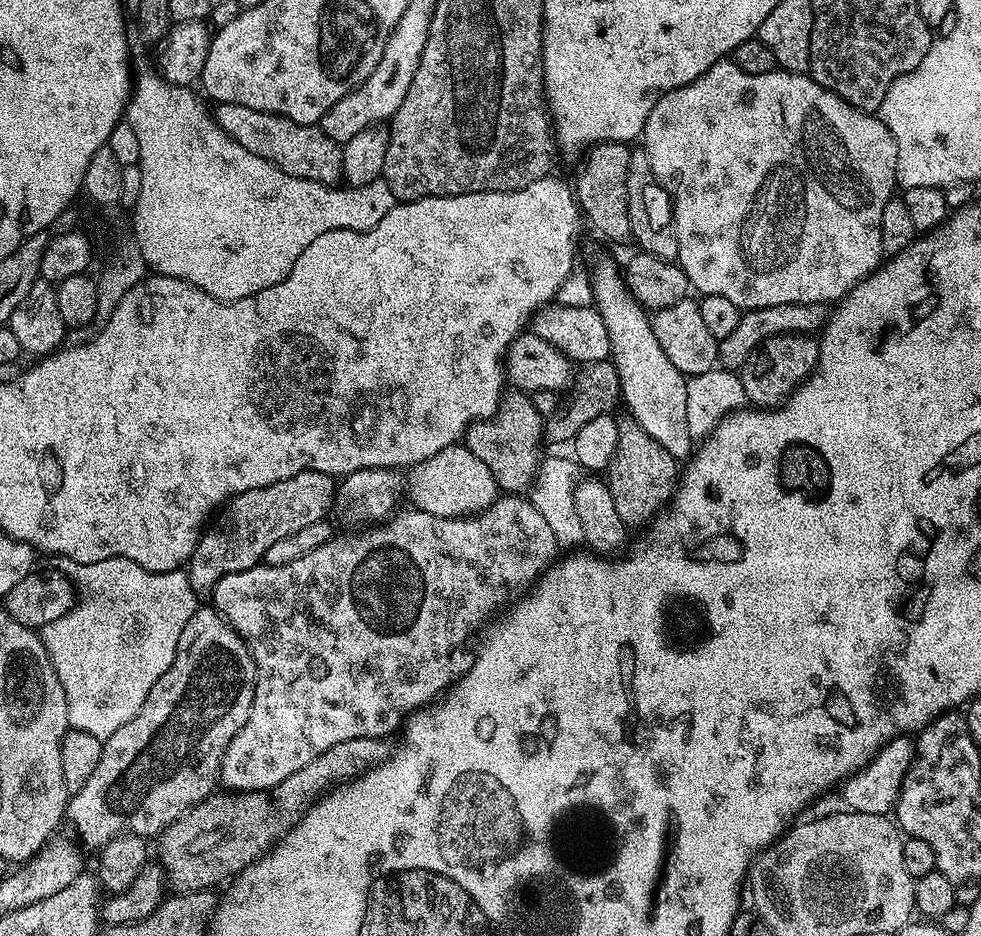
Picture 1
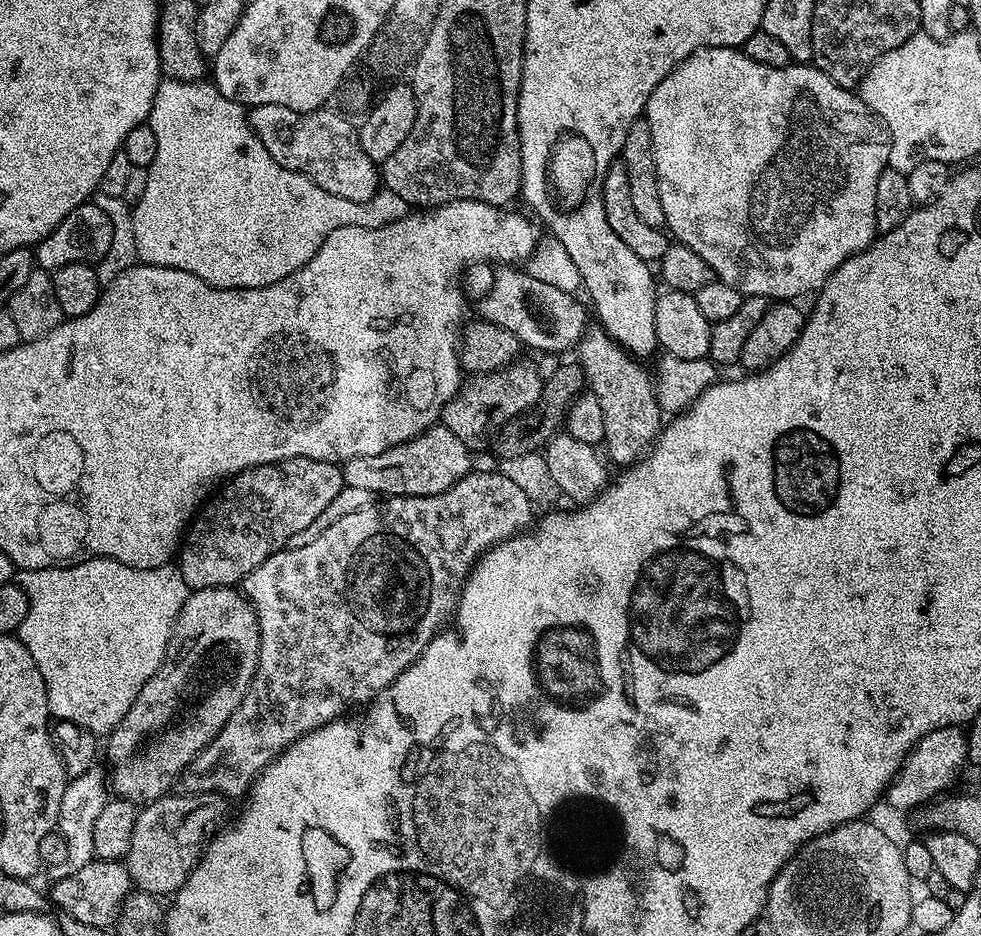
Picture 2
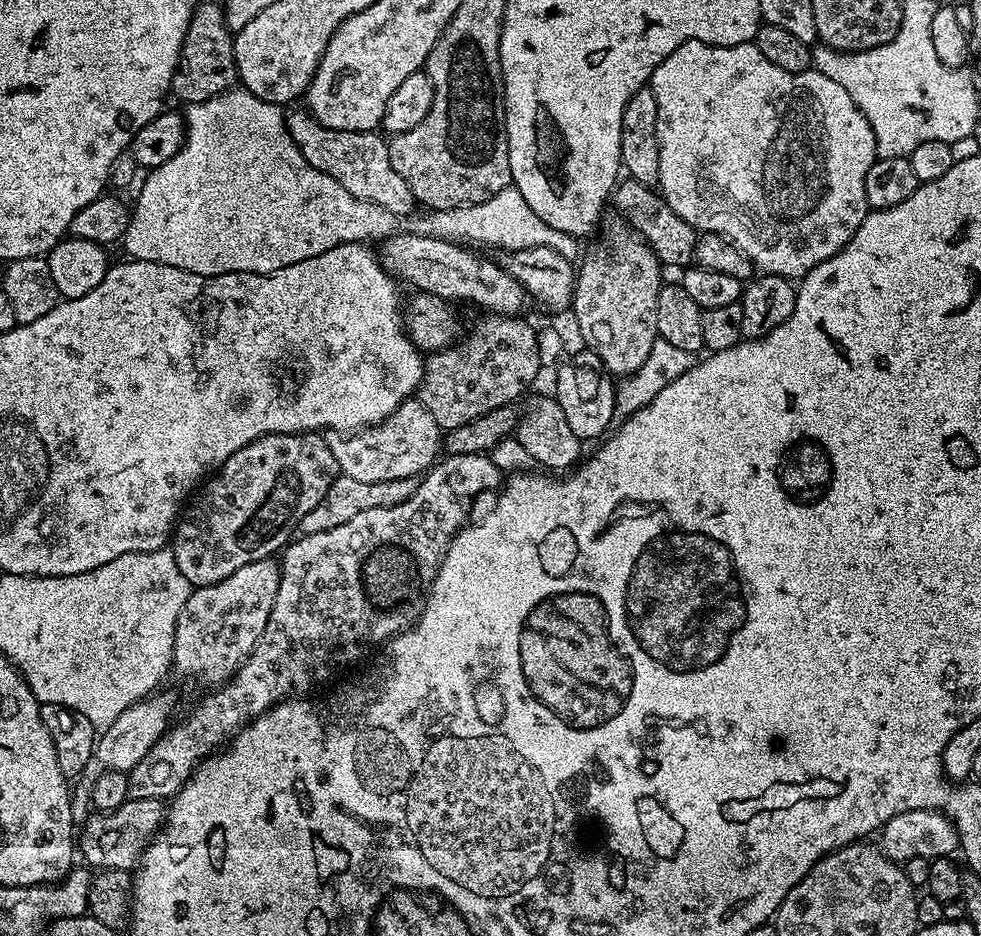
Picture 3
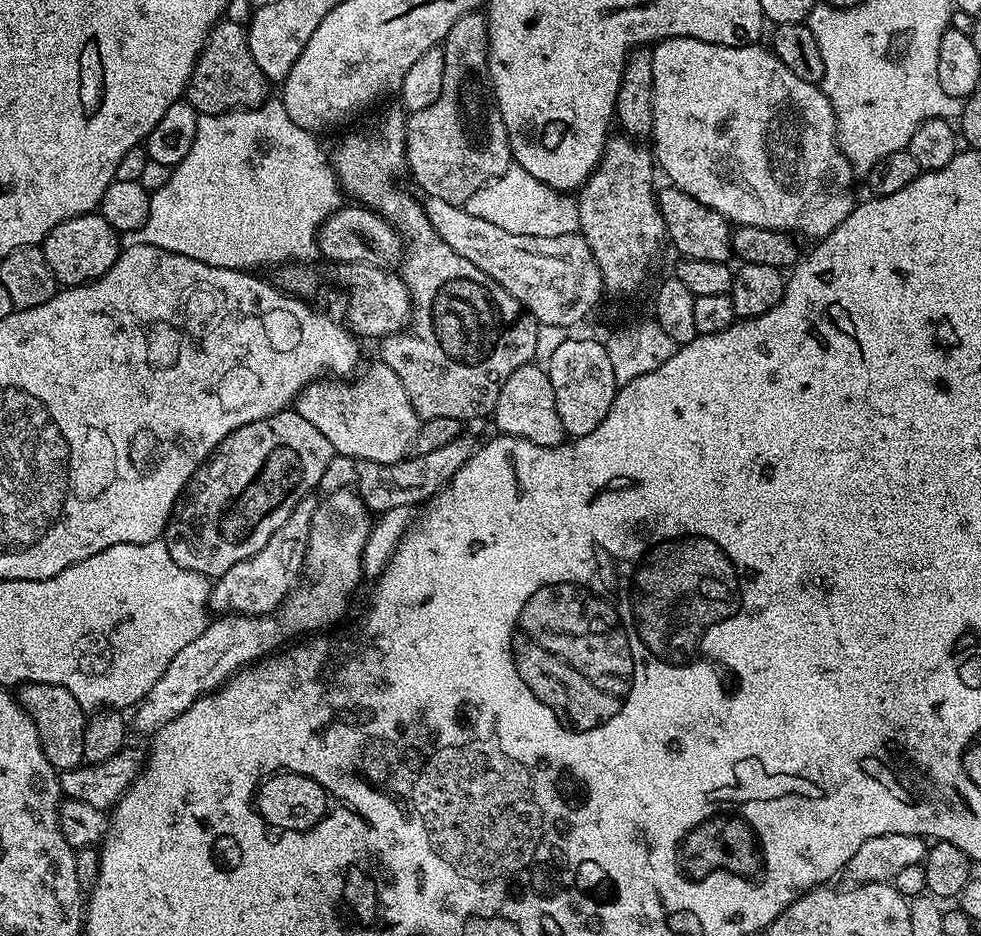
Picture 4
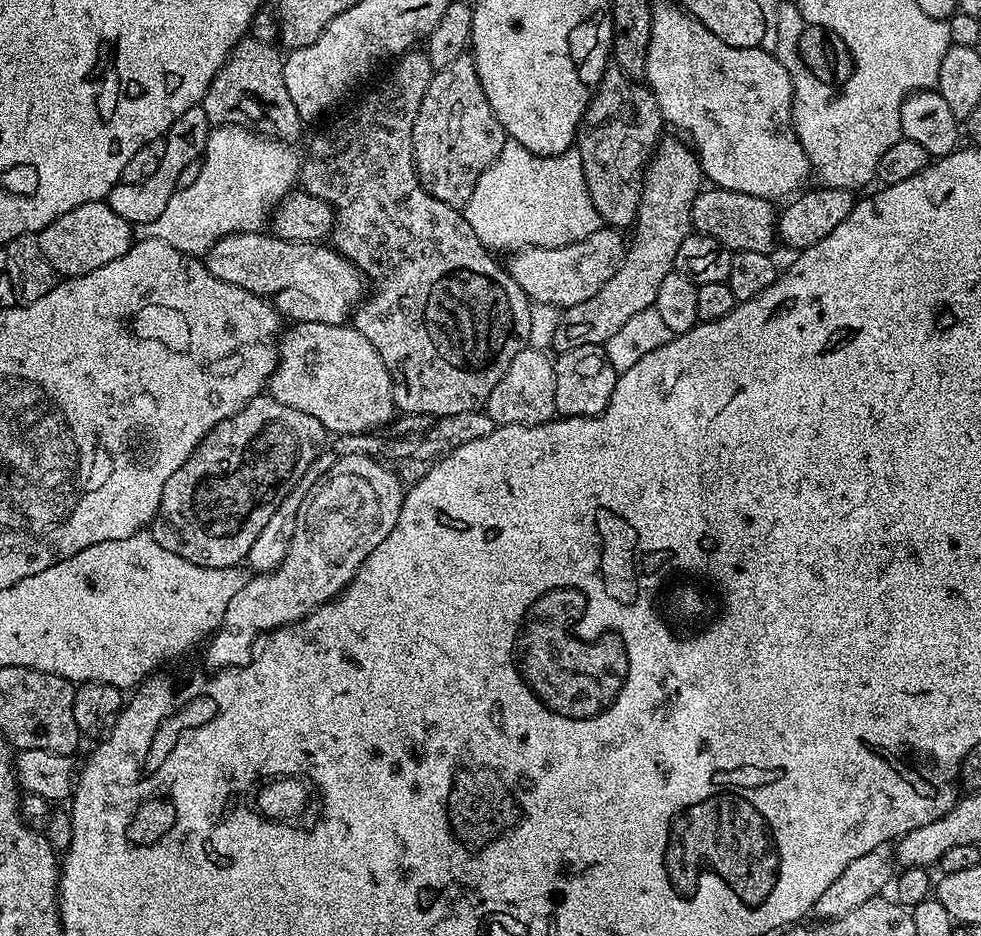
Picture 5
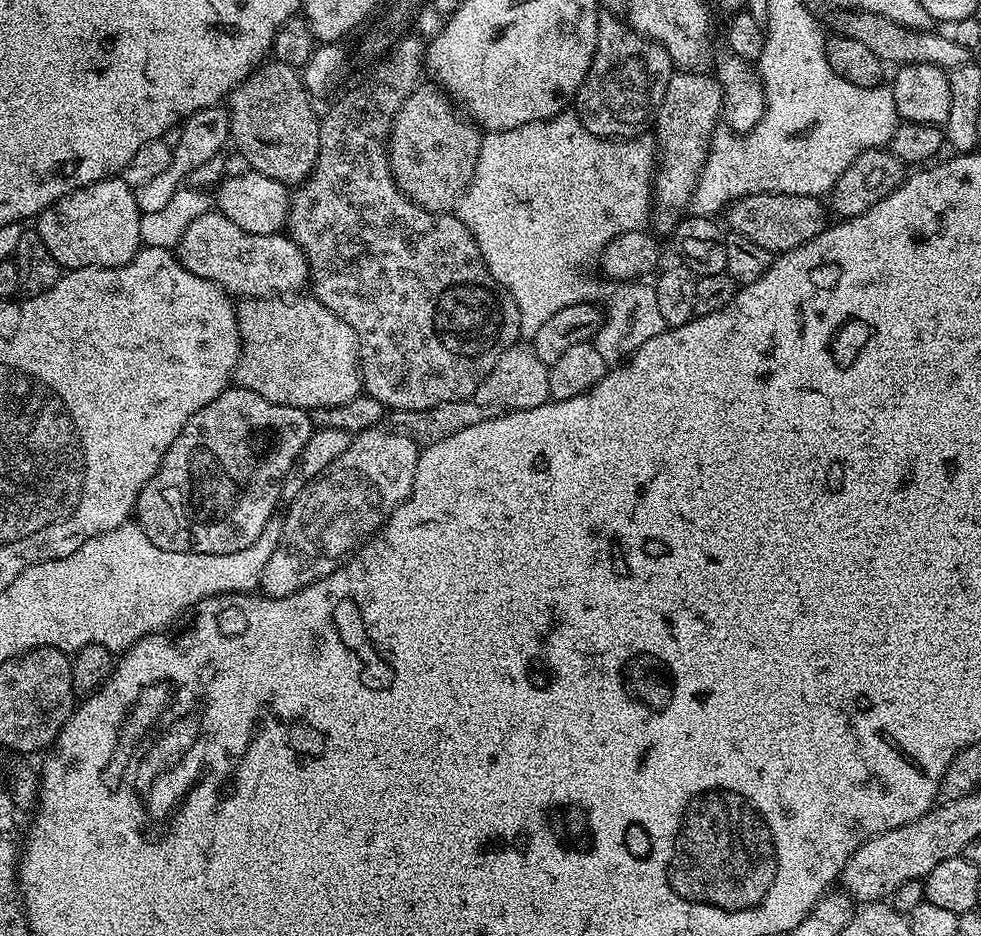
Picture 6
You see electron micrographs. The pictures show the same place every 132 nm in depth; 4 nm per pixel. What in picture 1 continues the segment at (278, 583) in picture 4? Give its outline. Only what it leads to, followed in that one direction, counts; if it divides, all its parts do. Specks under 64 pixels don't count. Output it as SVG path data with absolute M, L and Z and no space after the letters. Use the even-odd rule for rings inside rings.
M200 606L193 614L193 617L186 623L185 629L182 630L182 634L178 638L176 657L172 659L171 666L166 670L166 674L162 674L162 678L158 678L158 682L154 682L150 694L146 694L146 702L142 706L142 710L138 710L138 714L134 714L134 718L130 718L130 722L126 722L126 726L121 726L119 730L114 730L114 734L110 734L110 738L103 741L102 758L98 758L98 767L95 768L94 774L90 774L90 779L86 782L86 786L82 786L82 790L75 792L69 799L66 809L66 820L67 823L72 823L73 830L80 835L81 841L79 840L79 843L85 849L88 847L93 848L93 850L99 850L105 844L109 844L115 836L127 834L145 838L151 838L151 836L153 838L159 837L165 828L171 826L180 816L185 816L195 804L200 804L213 795L218 788L224 751L230 746L234 734L238 734L238 730L242 730L242 726L246 726L246 718L250 718L250 706L254 702L255 689L256 663L253 662L244 639L224 621L223 616L215 608Z

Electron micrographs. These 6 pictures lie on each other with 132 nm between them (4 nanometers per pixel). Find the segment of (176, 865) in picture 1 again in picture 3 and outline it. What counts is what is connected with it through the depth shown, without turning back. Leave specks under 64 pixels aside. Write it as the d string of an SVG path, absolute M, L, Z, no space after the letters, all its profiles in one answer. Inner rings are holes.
M130 798L114 811L103 813L91 813L91 817L85 822L82 832L78 834L76 846L84 858L83 863L96 870L126 870L131 871L137 867L144 849L151 843L152 838L163 827L166 808L163 801L158 799L134 799Z

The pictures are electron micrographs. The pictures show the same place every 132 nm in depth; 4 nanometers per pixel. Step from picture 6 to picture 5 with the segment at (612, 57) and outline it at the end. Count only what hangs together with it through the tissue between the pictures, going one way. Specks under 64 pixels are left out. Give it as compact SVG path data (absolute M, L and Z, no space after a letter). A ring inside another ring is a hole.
M615 66L609 67L588 103L578 133L588 193L605 225L617 230L635 225L644 170L662 139L660 128L660 107L647 83L630 79Z

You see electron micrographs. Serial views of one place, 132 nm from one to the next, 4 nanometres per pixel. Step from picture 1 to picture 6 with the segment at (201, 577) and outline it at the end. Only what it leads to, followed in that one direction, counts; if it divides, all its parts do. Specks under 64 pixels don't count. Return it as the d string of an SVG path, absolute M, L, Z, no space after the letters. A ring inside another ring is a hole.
M239 386L225 388L214 402L202 406L202 410L182 426L182 434L178 434L170 450L166 450L154 478L142 486L134 513L140 529L154 546L171 552L238 554L238 550L246 550L246 546L262 534L266 522L277 515L276 503L281 503L284 479L313 431L312 420L305 409L275 404L254 394L254 390Z

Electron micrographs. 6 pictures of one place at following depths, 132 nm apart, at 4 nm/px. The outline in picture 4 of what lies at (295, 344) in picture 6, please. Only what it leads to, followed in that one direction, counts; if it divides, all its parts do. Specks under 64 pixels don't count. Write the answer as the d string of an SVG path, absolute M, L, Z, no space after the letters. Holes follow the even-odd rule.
M376 362L373 368L365 370L361 380L355 380L327 384L327 379L321 378L315 384L307 384L294 401L294 411L302 414L302 418L306 418L310 426L316 427L326 437L326 442L330 442L335 455L379 464L397 464L413 451L412 443L415 442L416 435L421 435L422 432L421 418L414 406L410 406L410 398L406 398L406 389L402 387L402 382L398 382L398 374L394 374L390 366Z

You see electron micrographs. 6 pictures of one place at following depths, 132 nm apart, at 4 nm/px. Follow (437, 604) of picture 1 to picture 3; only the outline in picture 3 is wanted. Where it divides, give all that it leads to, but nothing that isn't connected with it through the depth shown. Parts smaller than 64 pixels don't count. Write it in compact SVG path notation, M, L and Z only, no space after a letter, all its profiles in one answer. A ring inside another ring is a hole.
M482 452L445 455L444 464L442 460L423 473L414 494L406 498L406 502L398 502L398 506L382 506L378 510L362 510L362 514L354 514L354 518L350 518L350 522L342 522L342 526L293 539L278 560L278 594L274 598L274 610L270 610L266 630L262 630L262 638L258 638L246 662L231 678L209 691L212 693L202 697L196 709L181 724L173 723L160 740L150 746L146 758L142 758L138 766L128 773L129 797L167 801L182 790L202 760L207 760L217 749L227 745L251 720L282 700L308 694L319 680L331 674L332 668L346 663L352 652L368 648L371 644L383 645L399 632L412 627L420 619L426 593L432 587L450 542L469 523L472 503L483 492L501 487L500 468L492 458Z

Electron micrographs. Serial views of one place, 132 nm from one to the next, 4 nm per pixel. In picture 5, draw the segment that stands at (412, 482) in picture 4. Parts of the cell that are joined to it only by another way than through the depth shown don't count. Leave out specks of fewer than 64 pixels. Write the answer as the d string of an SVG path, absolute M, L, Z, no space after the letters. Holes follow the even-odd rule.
M487 410L441 416L433 419L429 424L432 425L413 440L383 440L380 434L365 435L359 441L361 444L358 444L358 451L363 456L375 456L387 462L401 481L415 482L422 479L443 456L450 454L458 446L466 442L474 442L474 438L486 438L486 434L490 434L498 427Z

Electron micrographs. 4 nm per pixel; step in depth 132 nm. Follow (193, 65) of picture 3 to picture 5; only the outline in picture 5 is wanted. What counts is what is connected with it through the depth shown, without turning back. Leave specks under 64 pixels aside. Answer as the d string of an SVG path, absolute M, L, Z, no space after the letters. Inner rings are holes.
M250 34L232 47L214 82L210 82L202 107L212 126L239 124L241 128L253 128L263 135L289 142L296 142L300 136L302 121L286 90L281 49L266 42L258 42Z

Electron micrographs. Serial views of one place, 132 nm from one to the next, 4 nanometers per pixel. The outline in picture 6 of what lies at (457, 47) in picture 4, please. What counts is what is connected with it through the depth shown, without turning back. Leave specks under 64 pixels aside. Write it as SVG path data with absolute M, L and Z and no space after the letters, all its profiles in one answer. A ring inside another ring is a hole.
M417 86L406 98L388 136L388 161L397 186L428 212L451 213L474 178L481 129L439 87Z

